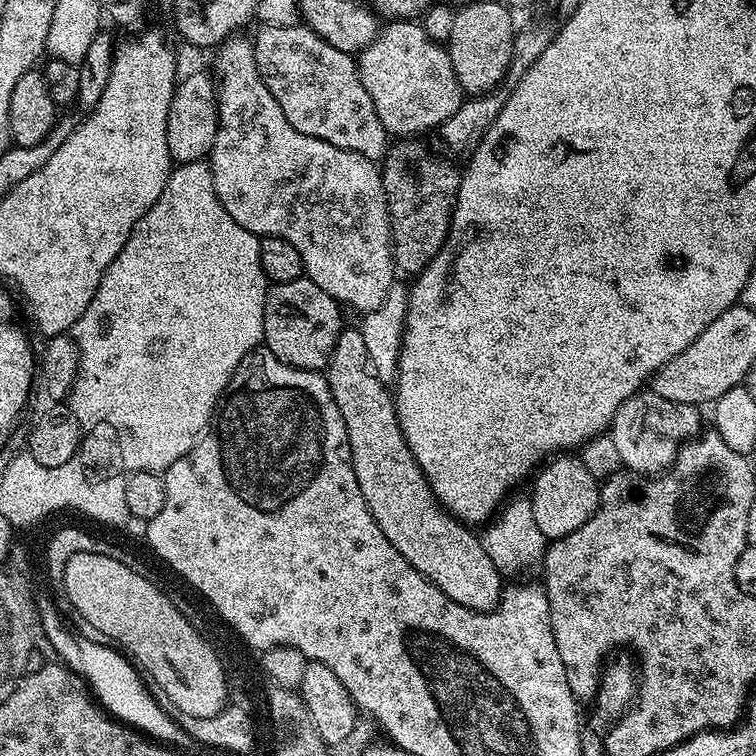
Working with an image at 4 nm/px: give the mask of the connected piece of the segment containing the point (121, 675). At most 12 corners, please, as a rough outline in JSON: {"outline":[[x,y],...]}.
{"outline":[[76,637],[67,667],[117,721],[159,743],[191,733],[119,649]]}

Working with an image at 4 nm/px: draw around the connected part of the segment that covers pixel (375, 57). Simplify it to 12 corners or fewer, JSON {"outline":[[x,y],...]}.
{"outline":[[392,20],[358,53],[384,129],[439,129],[462,103],[439,40]]}

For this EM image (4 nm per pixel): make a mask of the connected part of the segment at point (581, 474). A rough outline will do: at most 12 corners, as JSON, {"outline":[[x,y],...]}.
{"outline":[[575,455],[535,473],[534,522],[550,542],[598,510],[600,484]]}

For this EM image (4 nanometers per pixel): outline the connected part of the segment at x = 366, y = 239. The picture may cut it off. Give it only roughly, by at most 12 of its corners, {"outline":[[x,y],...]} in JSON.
{"outline":[[215,49],[218,202],[357,314],[398,269],[381,165]]}

